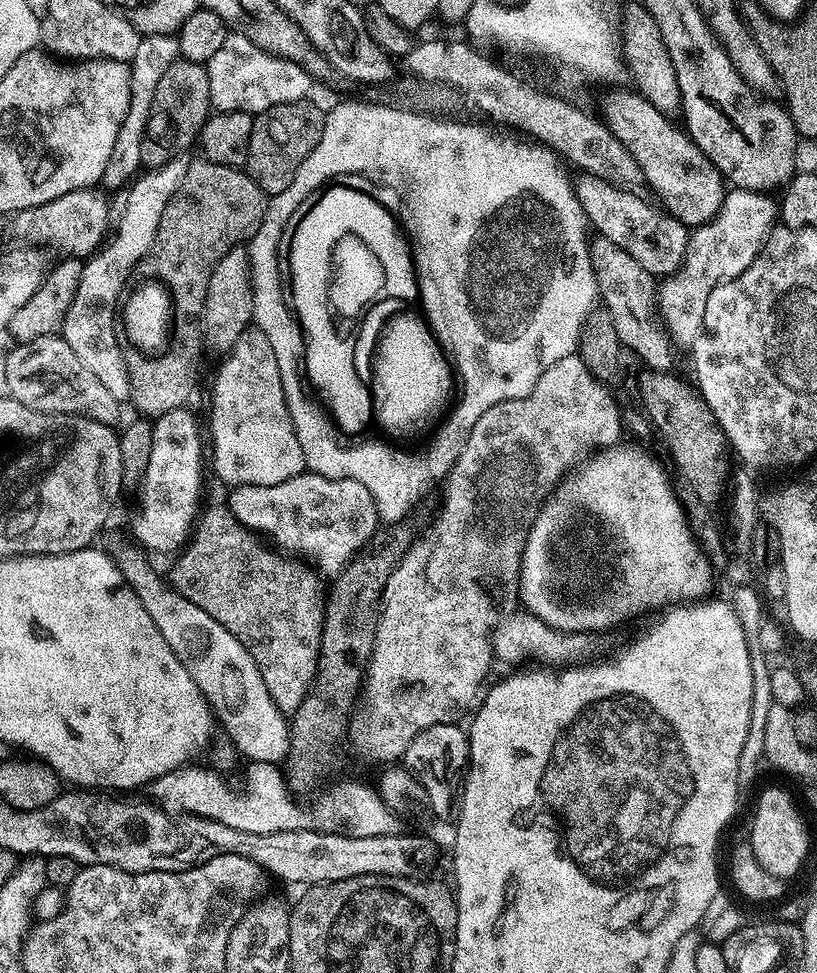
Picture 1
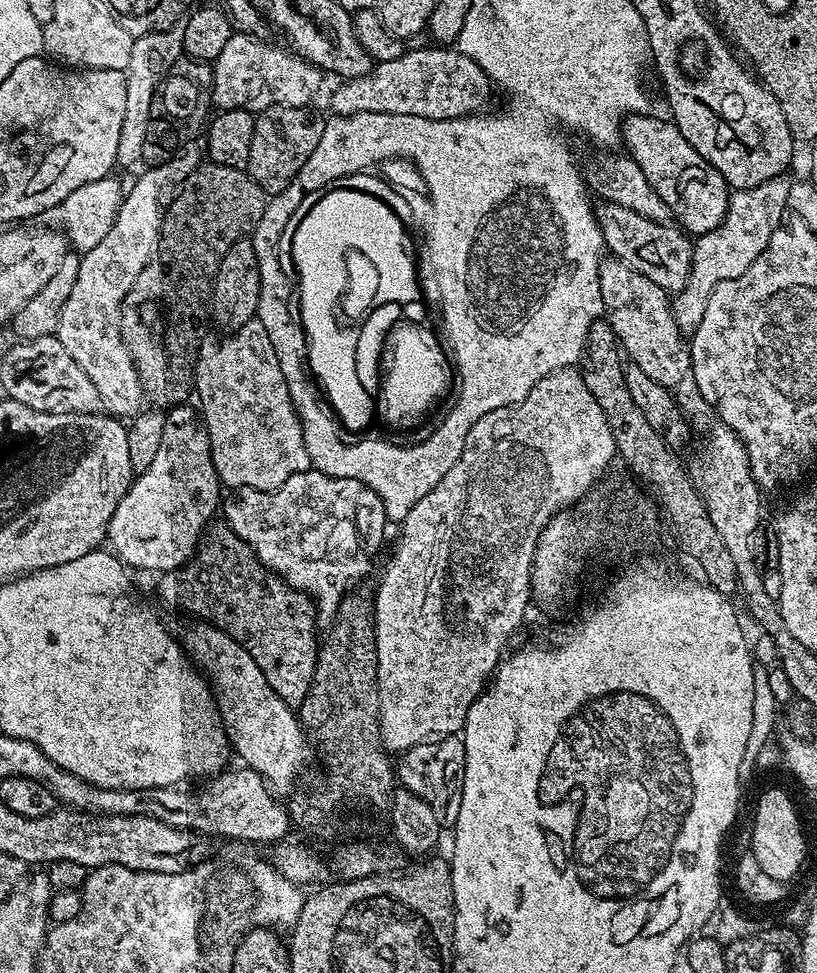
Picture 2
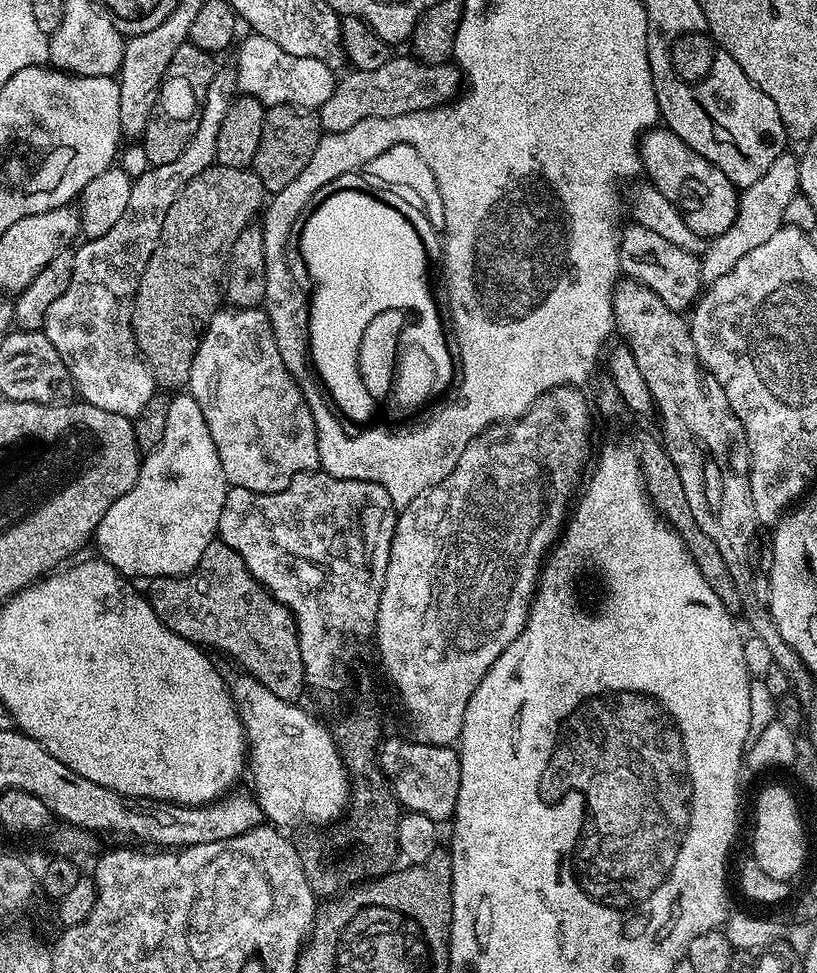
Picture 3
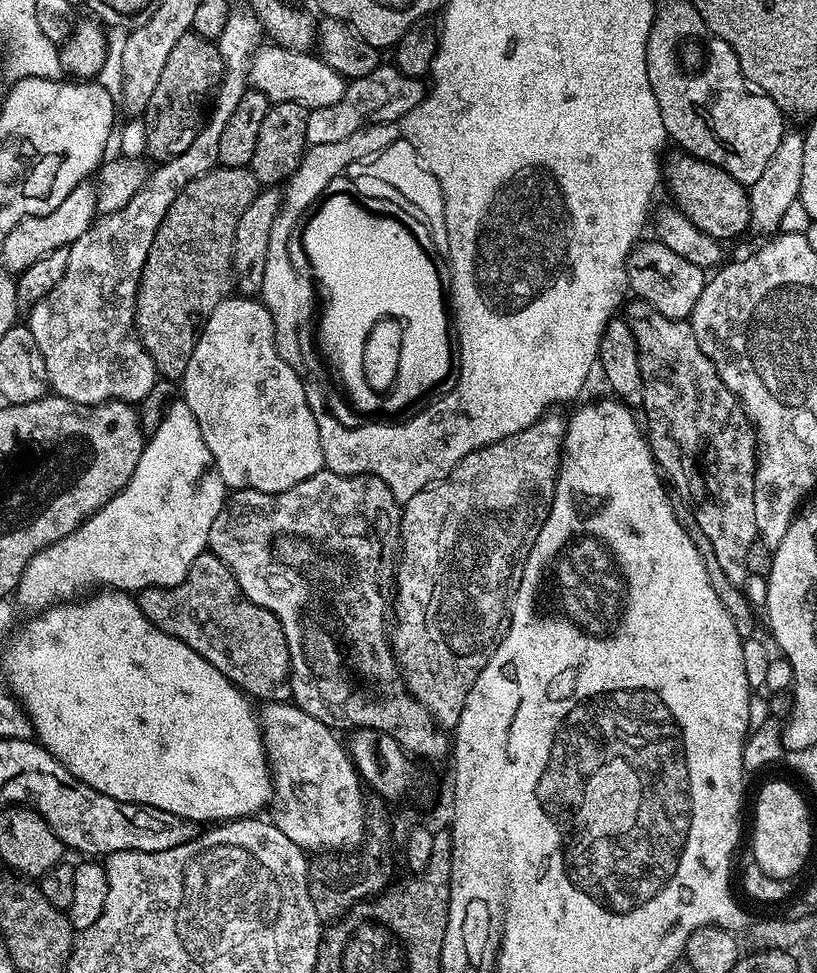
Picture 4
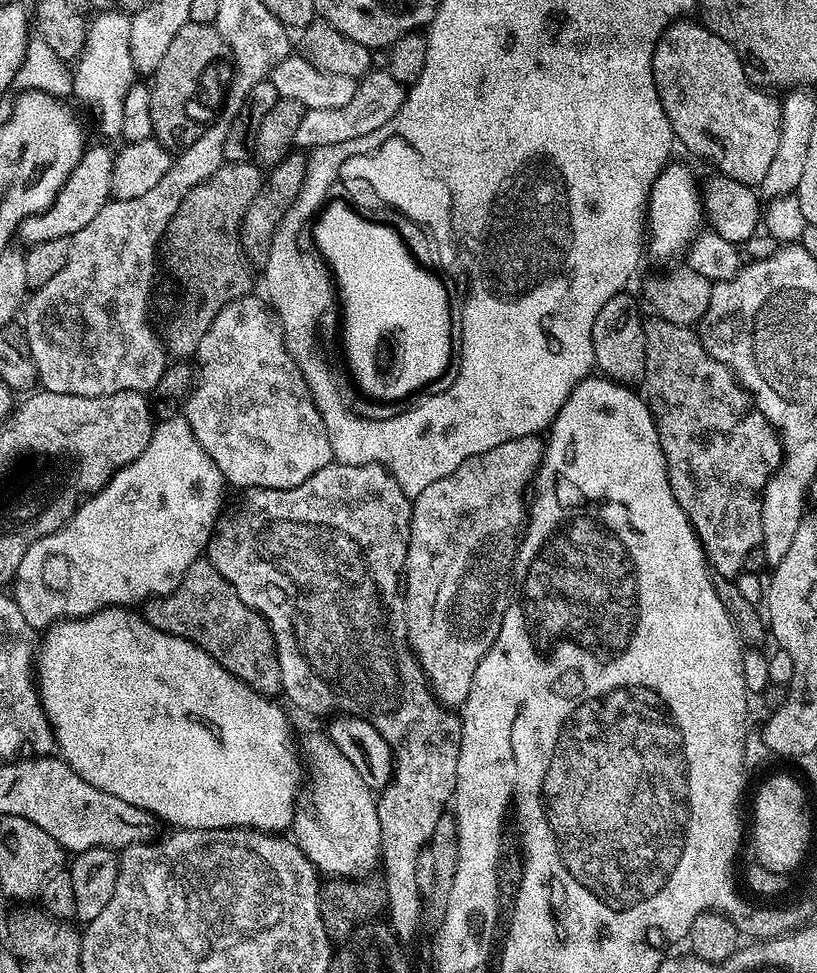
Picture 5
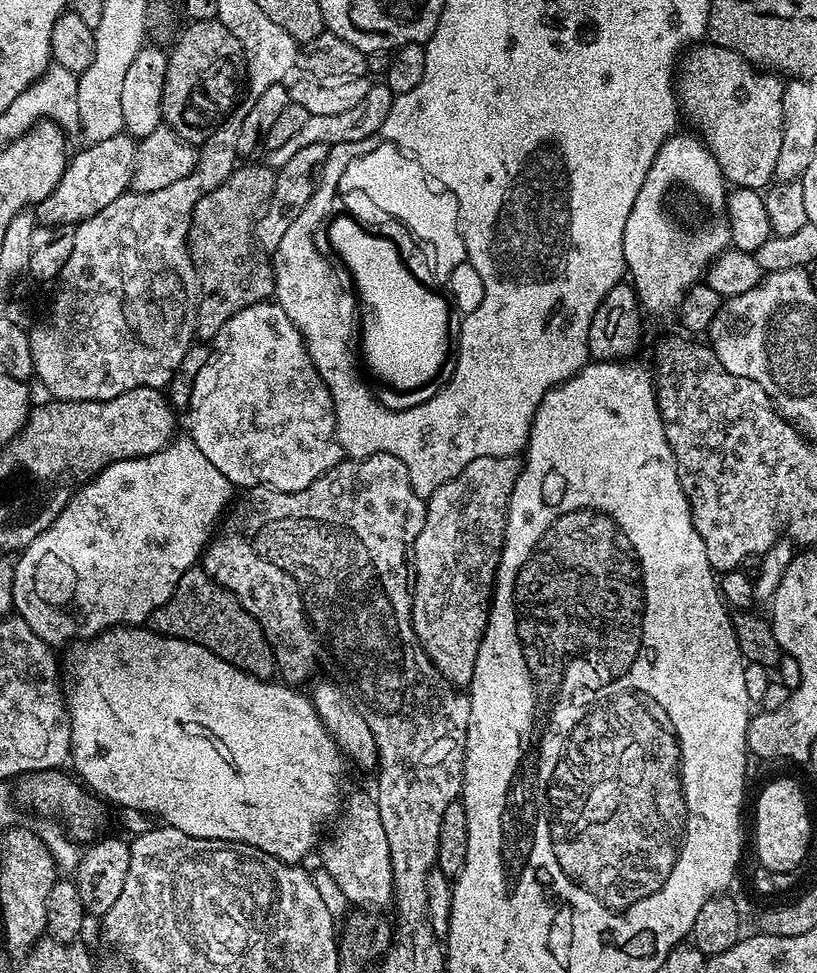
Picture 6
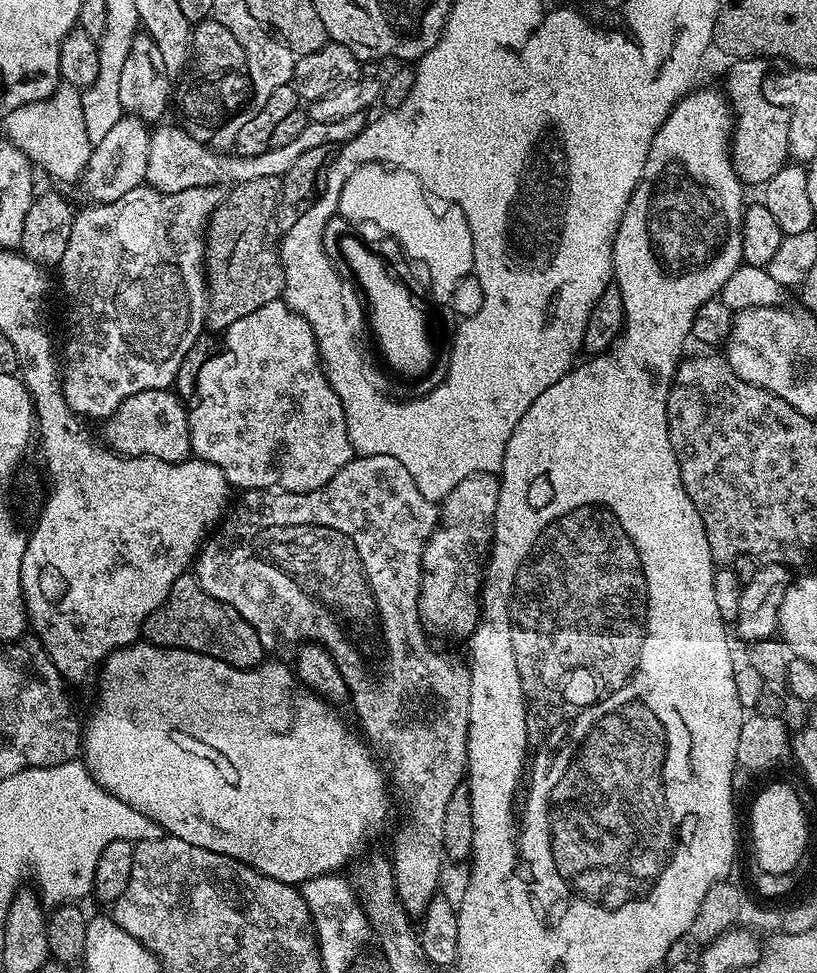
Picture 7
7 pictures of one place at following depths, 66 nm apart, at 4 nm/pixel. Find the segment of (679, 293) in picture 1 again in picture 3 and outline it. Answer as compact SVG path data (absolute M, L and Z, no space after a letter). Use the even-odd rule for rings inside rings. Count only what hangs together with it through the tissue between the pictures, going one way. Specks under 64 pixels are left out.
M785 150L781 156L774 158L770 170L754 182L754 186L743 189L739 193L740 205L738 214L734 220L734 226L726 230L726 234L711 237L710 243L705 247L700 262L700 279L704 282L711 282L722 278L722 274L730 274L750 250L755 250L757 246L762 246L762 242L767 242L774 234L778 234L780 228L785 227L784 215L786 206L790 206L790 201L800 192L800 162L791 151Z

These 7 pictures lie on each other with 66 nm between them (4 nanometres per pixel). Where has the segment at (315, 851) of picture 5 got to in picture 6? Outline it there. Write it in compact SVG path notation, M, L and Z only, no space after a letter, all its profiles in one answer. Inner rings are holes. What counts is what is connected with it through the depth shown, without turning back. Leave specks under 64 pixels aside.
M356 792L352 797L347 797L339 817L340 825L336 828L336 836L340 844L328 844L324 848L324 862L322 868L334 878L340 890L344 893L347 903L356 904L357 909L370 914L380 914L384 908L391 907L393 903L393 878L390 866L390 846L386 846L386 830L382 830L382 818L378 814L378 806L371 795L364 792Z

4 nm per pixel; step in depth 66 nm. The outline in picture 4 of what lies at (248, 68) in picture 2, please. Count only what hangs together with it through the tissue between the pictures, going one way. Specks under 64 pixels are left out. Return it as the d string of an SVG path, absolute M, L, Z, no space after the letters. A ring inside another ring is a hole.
M273 42L259 47L253 53L248 78L251 87L266 94L272 104L294 102L309 110L334 105L342 98L346 85L346 77L335 72L319 55L311 51L296 52L293 49L281 48Z

